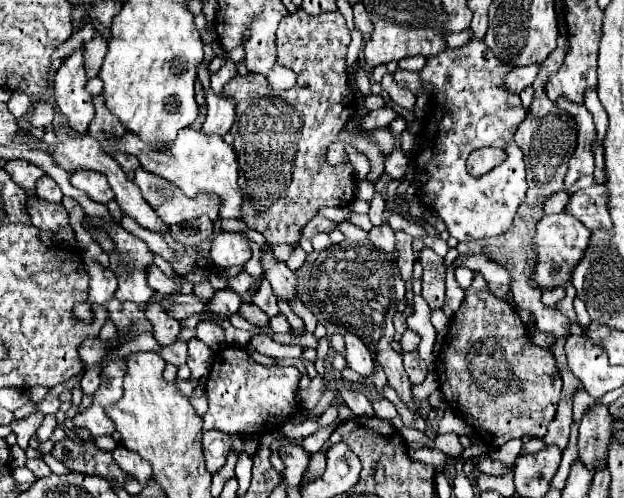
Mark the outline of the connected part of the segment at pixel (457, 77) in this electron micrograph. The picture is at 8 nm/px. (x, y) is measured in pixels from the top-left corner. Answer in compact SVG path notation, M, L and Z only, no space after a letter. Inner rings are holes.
M470 38L460 48L448 48L430 56L420 72L398 68L392 74L400 88L416 96L426 92L424 84L432 86L432 114L426 122L422 144L412 160L418 172L424 172L428 178L418 188L422 204L436 212L446 222L450 236L460 242L508 232L520 204L526 200L526 170L522 150L514 142L514 132L528 116L528 110L522 106L520 96L510 92L504 84L510 70L514 70L514 64L498 58L484 40ZM482 146L504 150L506 160L488 174L474 178L466 172L466 158L472 150Z

